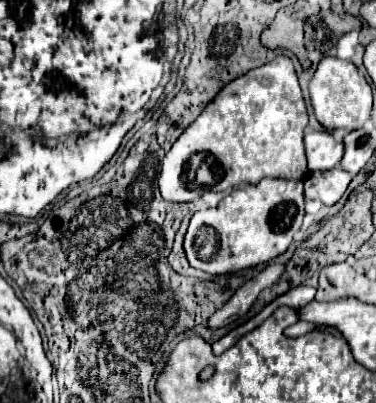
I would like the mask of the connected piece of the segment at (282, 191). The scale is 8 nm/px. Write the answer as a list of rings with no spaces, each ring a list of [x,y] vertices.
[[[264,178],[258,184],[248,184],[240,190],[230,192],[216,208],[196,212],[190,220],[186,240],[184,240],[188,262],[194,268],[204,270],[208,274],[228,274],[228,272],[250,268],[256,264],[266,264],[272,258],[280,256],[282,252],[286,252],[294,234],[302,226],[302,218],[304,218],[304,188],[302,186],[304,186],[302,180]]]

